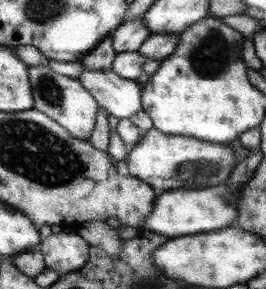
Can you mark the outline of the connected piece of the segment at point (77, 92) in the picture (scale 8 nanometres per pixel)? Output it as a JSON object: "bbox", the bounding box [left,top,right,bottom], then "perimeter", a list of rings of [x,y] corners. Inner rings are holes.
{"bbox":[28,66,100,141],"perimeter":[[[28,66],[28,71],[33,87],[34,109],[40,109],[46,113],[46,116],[53,117],[72,136],[88,141],[95,127],[95,116],[100,109],[95,98],[80,84],[78,79],[60,75],[50,66]]]}

